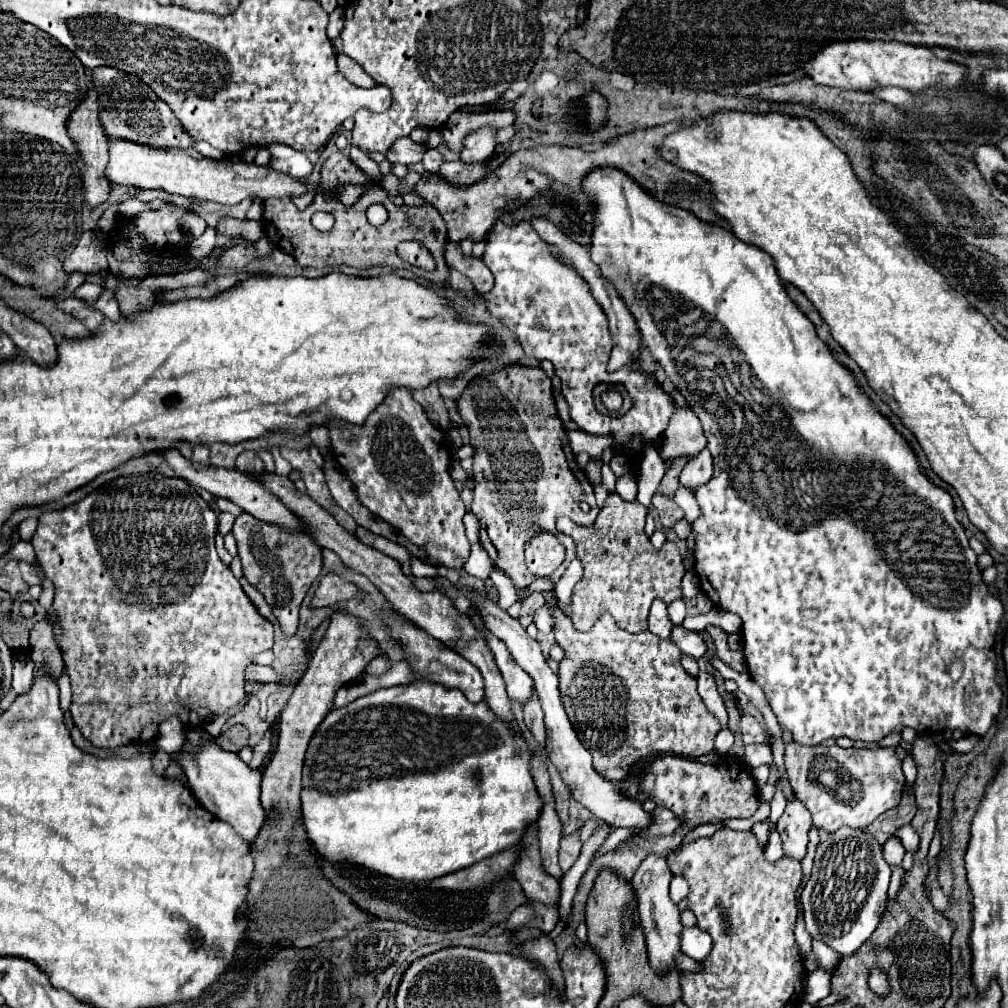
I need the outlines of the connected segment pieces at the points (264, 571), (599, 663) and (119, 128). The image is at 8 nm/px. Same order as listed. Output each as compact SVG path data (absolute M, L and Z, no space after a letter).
M241 513L235 519L233 535L237 539L239 559L243 563L243 575L273 605L281 629L287 635L293 635L299 623L299 605L307 589L323 569L321 547L315 541L311 541L309 535L295 535L283 531L283 527L275 527L275 523L263 523L247 513Z
M557 607L553 611L553 617L555 617L555 627L553 627L553 633L555 633L555 641L565 649L565 659L559 663L559 691L561 691L561 699L563 699L563 705L565 705L565 711L569 715L569 721L579 737L579 741L585 745L585 749L593 755L593 767L595 771L605 777L607 781L623 781L631 771L635 771L645 759L649 757L655 757L655 755L681 755L681 757L701 757L701 755L709 755L713 753L713 739L715 735L721 731L721 725L719 721L707 713L699 693L697 693L697 679L693 675L689 675L687 671L683 671L681 667L681 651L669 641L669 639L659 639L657 635L653 635L651 631L643 631L643 633L627 633L623 629L619 629L615 625L615 621L611 619L609 613L603 613L599 617L599 623L595 623L595 627L591 627L589 631L577 631L571 623L571 619L567 619L567 615L563 615Z
M97 67L93 69L93 87L99 93L99 115L103 119L105 133L113 139L129 139L151 147L181 147L193 145L193 139L183 131L171 109L155 97L155 93L135 75L119 69Z

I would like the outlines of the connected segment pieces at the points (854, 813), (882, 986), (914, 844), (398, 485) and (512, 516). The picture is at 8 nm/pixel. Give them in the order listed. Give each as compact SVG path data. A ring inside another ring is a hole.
M791 743L785 745L785 767L797 799L813 817L813 825L827 833L835 833L843 825L865 829L879 815L901 803L905 787L895 747L843 749L839 745L803 747Z
M873 969L869 975L869 987L877 993L877 995L887 995L889 993L889 983L887 983L887 975L883 971Z
M911 825L901 827L899 831L895 831L895 835L901 839L901 843L905 845L907 851L917 851L919 849L919 833Z
M397 387L395 391L391 391L389 399L383 401L367 417L363 425L329 419L325 427L329 429L329 439L331 439L335 459L343 469L347 469L345 473L357 489L357 497L361 505L367 507L373 515L387 521L391 527L395 527L413 545L423 547L427 553L425 563L429 565L439 563L449 569L463 571L463 563L469 559L469 541L465 537L465 527L463 527L465 505L449 475L451 441L443 431L439 431L429 421L423 407L411 397L411 391L407 391L405 387Z
M507 365L507 369L489 373L489 385L487 375L469 381L457 399L457 411L469 427L471 445L475 449L475 499L471 511L481 523L483 549L497 569L505 571L519 587L527 587L537 577L529 573L525 565L523 543L529 533L547 527L567 549L563 565L551 575L551 581L557 583L567 563L575 559L575 543L569 535L557 531L557 517L569 517L577 525L591 525L599 507L595 503L593 485L575 463L565 427L557 417L551 379L541 367ZM535 409L541 409L541 417L535 415ZM579 501L587 501L591 511L583 513L577 505Z

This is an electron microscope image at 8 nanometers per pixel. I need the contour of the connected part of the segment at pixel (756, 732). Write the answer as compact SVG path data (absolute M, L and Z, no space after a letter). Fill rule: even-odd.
M743 713L739 719L739 727L741 727L741 739L745 745L747 743L765 743L765 729L753 715Z

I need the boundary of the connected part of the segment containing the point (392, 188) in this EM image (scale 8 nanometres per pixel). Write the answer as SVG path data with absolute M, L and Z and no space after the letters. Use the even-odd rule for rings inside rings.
M389 173L389 175L383 175L383 177L381 177L381 185L383 185L383 189L385 189L387 193L397 195L399 189L401 189L401 185L403 185L403 181L401 181L397 175Z

